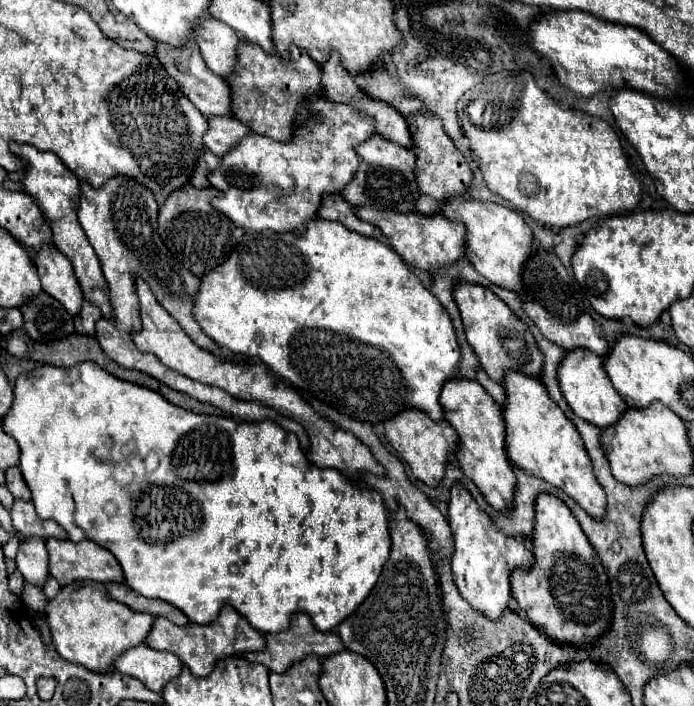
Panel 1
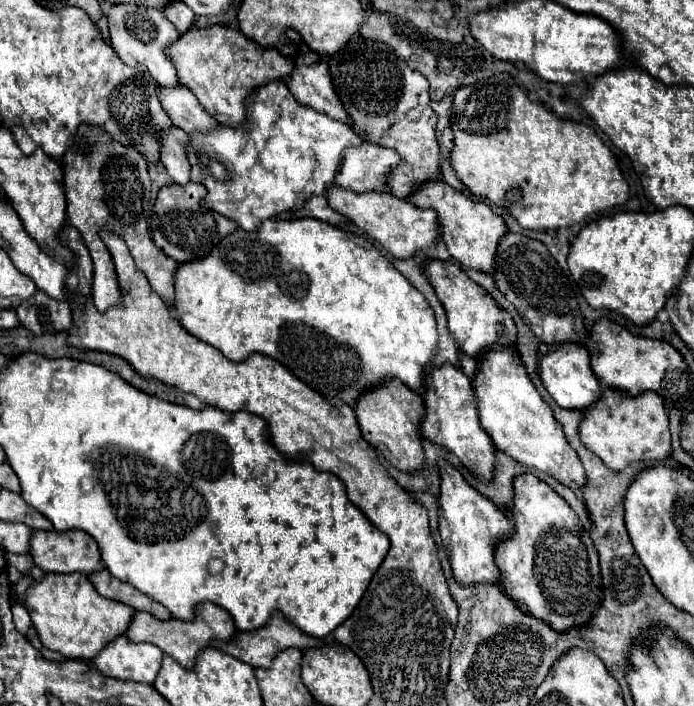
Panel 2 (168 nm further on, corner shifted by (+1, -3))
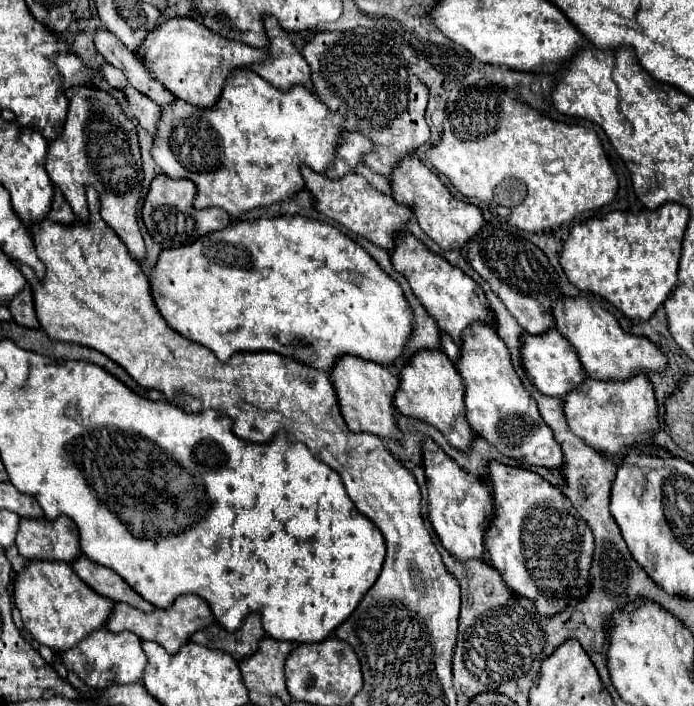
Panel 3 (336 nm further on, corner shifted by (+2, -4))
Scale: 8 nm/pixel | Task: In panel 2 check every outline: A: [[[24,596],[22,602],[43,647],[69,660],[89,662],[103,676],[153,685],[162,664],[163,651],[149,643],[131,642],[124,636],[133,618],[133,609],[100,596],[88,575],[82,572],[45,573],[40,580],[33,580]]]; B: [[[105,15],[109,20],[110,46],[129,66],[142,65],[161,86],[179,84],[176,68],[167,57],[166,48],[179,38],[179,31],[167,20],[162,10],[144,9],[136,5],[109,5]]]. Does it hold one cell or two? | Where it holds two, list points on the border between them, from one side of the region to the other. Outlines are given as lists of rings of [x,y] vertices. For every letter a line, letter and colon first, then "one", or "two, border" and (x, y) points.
A: two, border (123, 635), (111, 639), (88, 661)
B: one

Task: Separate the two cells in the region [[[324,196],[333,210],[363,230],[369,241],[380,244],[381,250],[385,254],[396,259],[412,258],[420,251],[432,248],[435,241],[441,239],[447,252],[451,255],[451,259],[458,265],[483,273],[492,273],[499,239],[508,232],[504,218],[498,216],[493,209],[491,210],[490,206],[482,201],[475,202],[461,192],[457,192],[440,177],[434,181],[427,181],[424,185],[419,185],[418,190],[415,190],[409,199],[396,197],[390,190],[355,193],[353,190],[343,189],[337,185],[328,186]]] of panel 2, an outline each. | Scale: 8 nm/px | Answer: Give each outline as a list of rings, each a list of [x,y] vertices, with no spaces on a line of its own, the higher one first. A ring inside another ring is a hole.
[[[440,177],[419,185],[409,201],[418,208],[435,210],[438,215],[440,239],[454,262],[462,267],[492,273],[499,239],[508,232],[502,216],[498,216],[485,202],[475,202],[457,192]]]
[[[332,185],[328,186],[324,196],[333,210],[363,230],[369,241],[380,244],[381,250],[393,258],[412,258],[420,251],[432,248],[435,241],[440,239],[435,210],[418,208],[409,199],[394,196],[390,190],[355,193]]]

